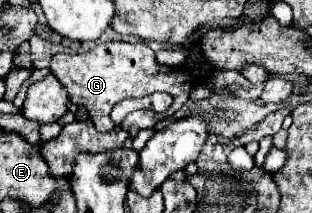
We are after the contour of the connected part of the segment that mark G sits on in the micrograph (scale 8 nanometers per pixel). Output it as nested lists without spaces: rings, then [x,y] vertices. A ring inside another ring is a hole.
[[[107,42],[107,44],[99,44],[83,54],[55,54],[51,58],[49,68],[55,74],[55,78],[63,84],[63,88],[67,90],[71,102],[77,106],[85,106],[89,110],[89,116],[99,132],[111,132],[115,128],[115,122],[109,118],[109,112],[117,102],[121,102],[125,98],[149,96],[157,90],[171,94],[173,106],[163,114],[137,110],[137,112],[131,112],[125,116],[121,128],[127,130],[131,134],[131,138],[135,138],[135,134],[139,130],[153,128],[161,118],[171,116],[175,110],[179,110],[189,100],[189,92],[195,86],[195,78],[189,70],[185,74],[185,68],[169,68],[169,66],[159,64],[155,60],[153,50],[147,44]],[[185,82],[187,82],[187,88],[185,88]]]

